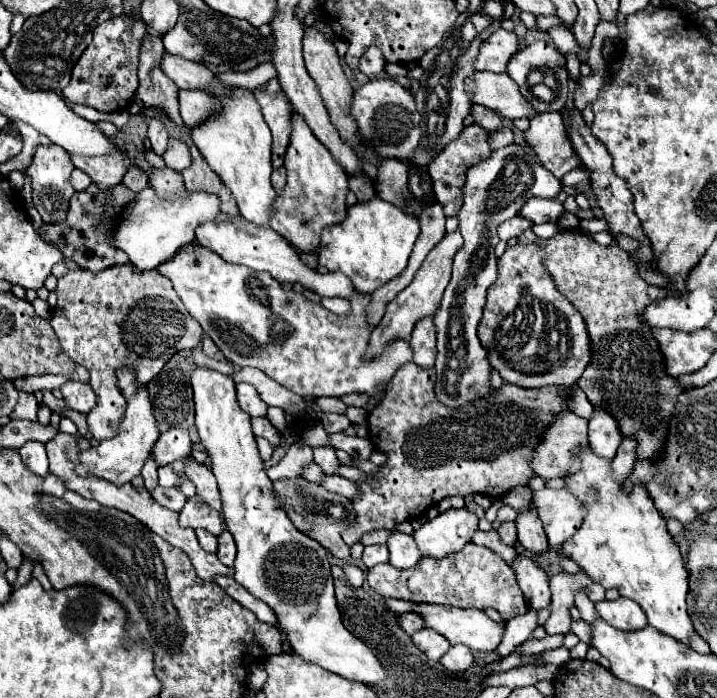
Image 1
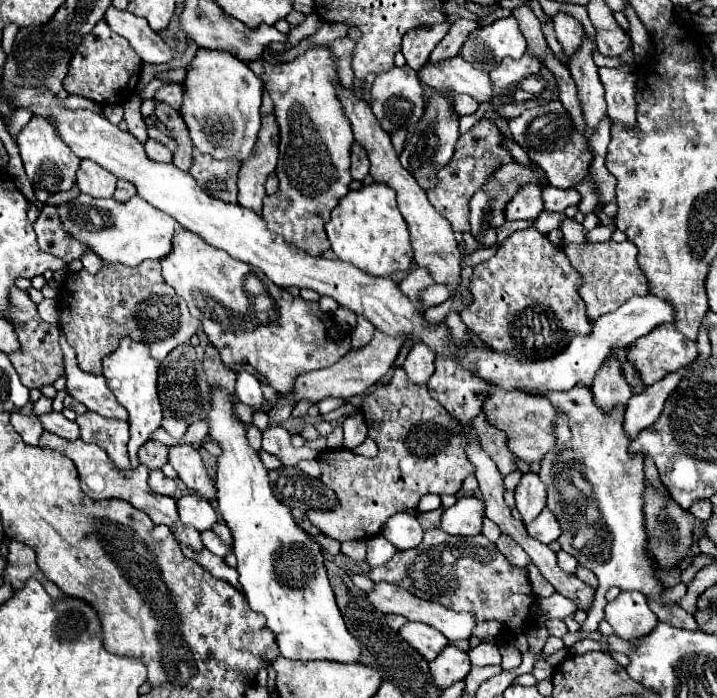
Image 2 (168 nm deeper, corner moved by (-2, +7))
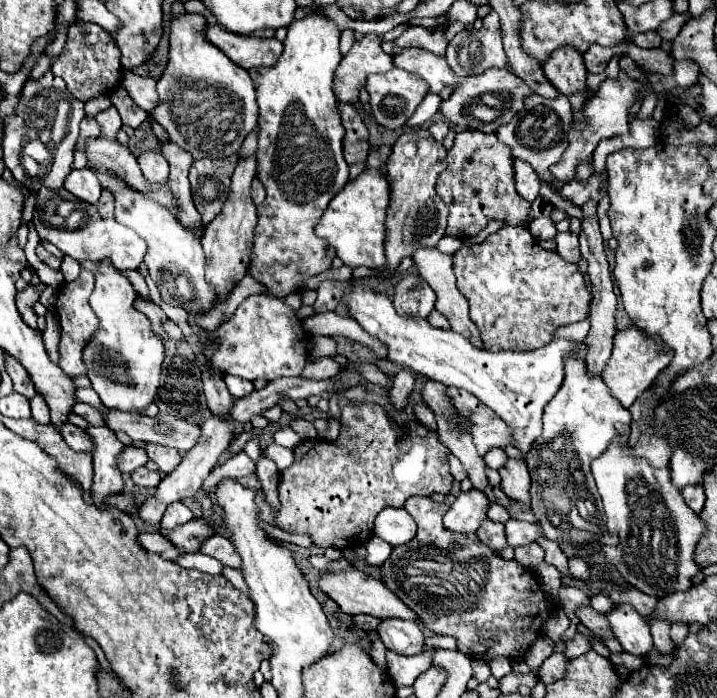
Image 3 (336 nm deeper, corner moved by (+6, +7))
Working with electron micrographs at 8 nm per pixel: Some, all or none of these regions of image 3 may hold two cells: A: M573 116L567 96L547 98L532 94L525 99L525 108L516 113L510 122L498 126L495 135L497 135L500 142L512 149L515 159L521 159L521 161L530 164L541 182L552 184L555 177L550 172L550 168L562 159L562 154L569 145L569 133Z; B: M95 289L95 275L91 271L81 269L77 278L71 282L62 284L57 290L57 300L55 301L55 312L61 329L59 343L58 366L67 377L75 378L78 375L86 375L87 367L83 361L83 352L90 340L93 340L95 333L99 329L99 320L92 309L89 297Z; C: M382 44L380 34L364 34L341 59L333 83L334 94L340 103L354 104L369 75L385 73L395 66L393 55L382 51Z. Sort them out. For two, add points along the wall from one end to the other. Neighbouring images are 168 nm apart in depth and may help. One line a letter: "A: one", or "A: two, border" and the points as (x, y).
A: one
B: one
C: one

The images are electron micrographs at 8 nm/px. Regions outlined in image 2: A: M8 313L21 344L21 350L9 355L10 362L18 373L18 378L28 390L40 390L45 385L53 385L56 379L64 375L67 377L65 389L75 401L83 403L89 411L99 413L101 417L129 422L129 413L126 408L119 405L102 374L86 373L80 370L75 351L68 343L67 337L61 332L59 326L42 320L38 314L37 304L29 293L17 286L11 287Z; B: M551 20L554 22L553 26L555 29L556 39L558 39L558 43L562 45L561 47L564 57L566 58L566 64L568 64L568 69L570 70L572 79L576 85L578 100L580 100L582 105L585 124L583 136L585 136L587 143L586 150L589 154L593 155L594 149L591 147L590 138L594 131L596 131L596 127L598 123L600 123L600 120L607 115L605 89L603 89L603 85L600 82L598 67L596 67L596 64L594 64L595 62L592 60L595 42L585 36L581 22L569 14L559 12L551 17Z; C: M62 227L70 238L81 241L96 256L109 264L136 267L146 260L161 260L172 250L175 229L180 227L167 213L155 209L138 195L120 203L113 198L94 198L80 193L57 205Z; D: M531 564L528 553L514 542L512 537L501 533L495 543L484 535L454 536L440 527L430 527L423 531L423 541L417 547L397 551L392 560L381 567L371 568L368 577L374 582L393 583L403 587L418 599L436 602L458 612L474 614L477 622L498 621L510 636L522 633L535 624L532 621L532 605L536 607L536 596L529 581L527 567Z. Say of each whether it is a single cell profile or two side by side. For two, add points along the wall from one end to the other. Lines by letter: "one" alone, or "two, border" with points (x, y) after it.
A: two, border (61, 332), (58, 344), (63, 356), (64, 374)
B: two, border (584, 35), (581, 44), (570, 56), (568, 65)
C: one
D: two, border (495, 543), (495, 546), (512, 564), (526, 570)

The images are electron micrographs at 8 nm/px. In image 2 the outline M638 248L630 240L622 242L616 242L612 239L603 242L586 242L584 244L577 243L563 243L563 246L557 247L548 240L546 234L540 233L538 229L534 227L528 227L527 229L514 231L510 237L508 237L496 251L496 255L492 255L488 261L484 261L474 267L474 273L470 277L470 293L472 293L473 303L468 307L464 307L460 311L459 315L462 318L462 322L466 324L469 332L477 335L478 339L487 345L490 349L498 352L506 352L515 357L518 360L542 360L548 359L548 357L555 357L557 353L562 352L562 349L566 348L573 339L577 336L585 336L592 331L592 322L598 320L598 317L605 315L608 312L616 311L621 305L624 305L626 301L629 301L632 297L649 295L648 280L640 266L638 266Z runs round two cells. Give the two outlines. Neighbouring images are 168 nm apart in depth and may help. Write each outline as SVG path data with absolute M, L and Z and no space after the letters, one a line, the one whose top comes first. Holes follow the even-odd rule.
M528 227L514 231L500 244L496 255L476 265L473 270L469 288L473 303L464 307L459 315L469 332L477 335L490 349L510 353L522 361L548 359L562 352L573 337L585 336L592 331L586 304L579 294L583 285L582 274L571 265L563 246L553 245L538 229Z
M612 239L584 244L565 242L563 250L574 269L582 274L583 285L579 294L586 304L590 322L598 320L598 317L608 312L616 311L632 297L649 295L648 280L638 266L638 248L630 240L623 243Z

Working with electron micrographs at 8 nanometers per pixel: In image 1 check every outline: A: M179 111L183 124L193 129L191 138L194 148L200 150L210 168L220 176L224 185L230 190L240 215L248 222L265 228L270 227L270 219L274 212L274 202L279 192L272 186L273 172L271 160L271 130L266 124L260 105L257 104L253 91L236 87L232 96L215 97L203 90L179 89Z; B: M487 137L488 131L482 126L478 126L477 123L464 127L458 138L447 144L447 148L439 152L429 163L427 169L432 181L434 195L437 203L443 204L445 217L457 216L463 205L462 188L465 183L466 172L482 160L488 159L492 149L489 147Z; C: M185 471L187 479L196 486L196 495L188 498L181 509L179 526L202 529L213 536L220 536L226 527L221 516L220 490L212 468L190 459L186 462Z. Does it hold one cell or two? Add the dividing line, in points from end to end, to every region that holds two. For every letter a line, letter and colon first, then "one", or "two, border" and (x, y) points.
A: two, border (219, 97), (219, 101), (222, 104), (220, 112), (212, 115), (193, 129)
B: one
C: two, border (196, 495), (205, 503), (220, 511)

